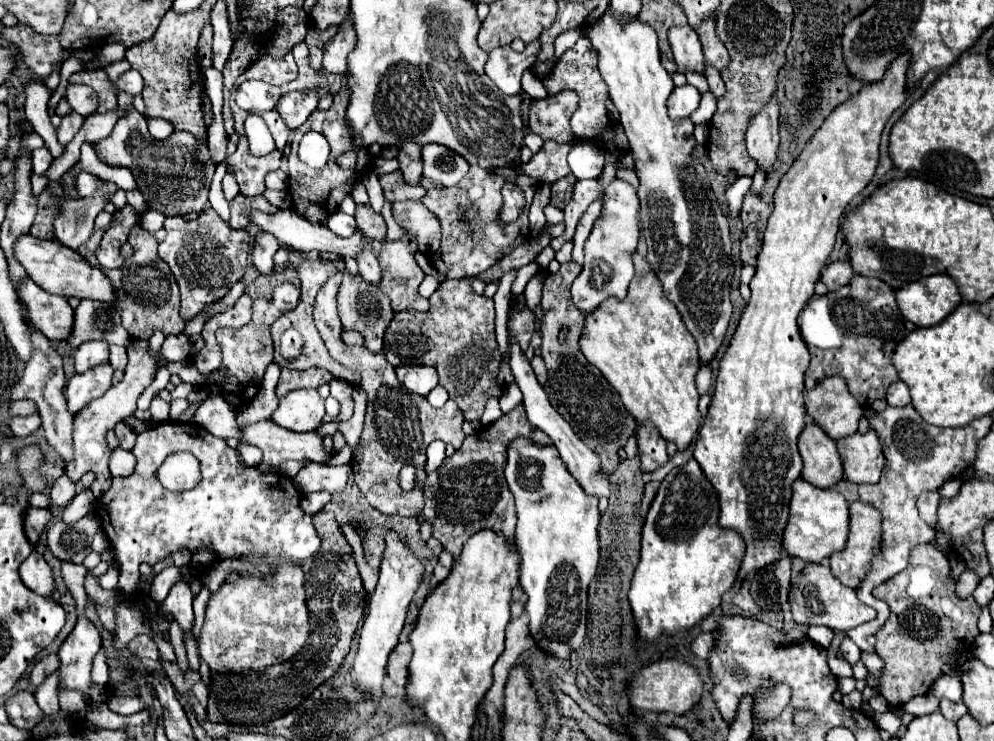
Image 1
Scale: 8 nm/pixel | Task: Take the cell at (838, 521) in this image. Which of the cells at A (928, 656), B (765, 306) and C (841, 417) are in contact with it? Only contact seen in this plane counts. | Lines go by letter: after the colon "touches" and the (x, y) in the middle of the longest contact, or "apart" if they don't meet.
A: apart
B: touches (787, 514)
C: apart

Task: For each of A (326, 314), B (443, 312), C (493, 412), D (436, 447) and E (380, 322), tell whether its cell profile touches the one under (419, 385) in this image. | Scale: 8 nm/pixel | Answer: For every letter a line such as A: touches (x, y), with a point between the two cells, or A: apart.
A: touches (405, 386)
B: touches (422, 364)
C: apart
D: apart
E: apart

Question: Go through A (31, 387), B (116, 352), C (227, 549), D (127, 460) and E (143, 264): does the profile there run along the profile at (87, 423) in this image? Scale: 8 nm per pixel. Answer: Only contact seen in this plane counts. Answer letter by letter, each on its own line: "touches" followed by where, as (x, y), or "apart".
A: touches (72, 442)
B: touches (127, 358)
C: touches (107, 490)
D: touches (108, 465)
E: touches (139, 338)

